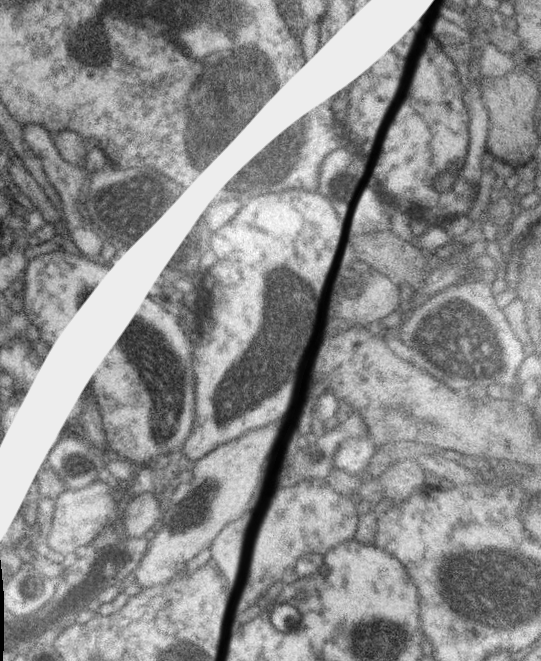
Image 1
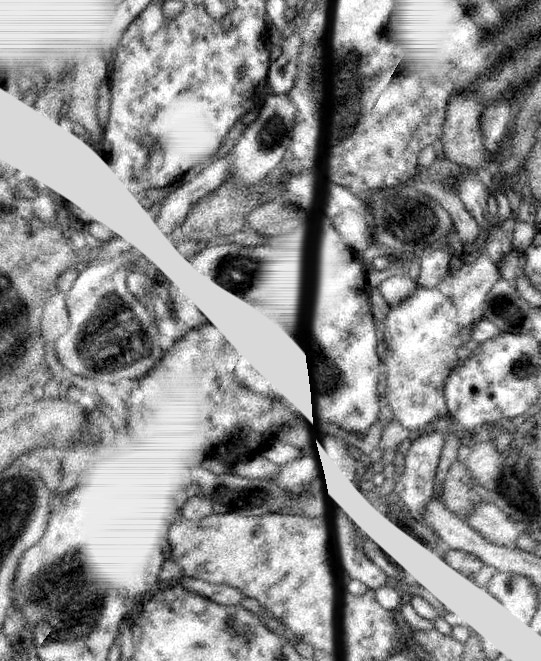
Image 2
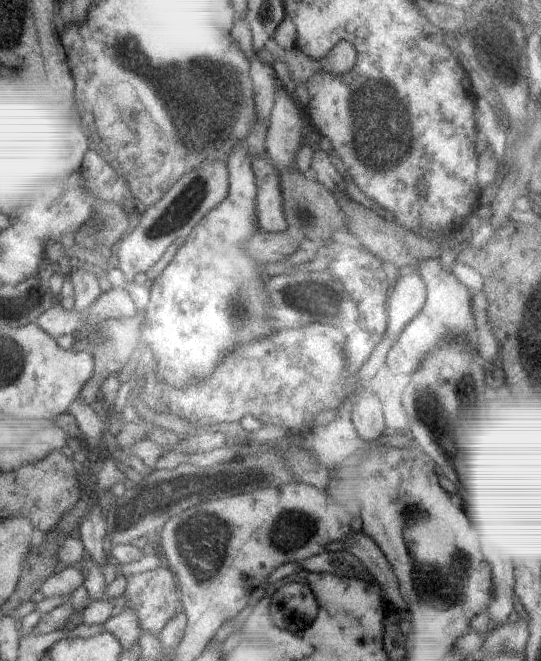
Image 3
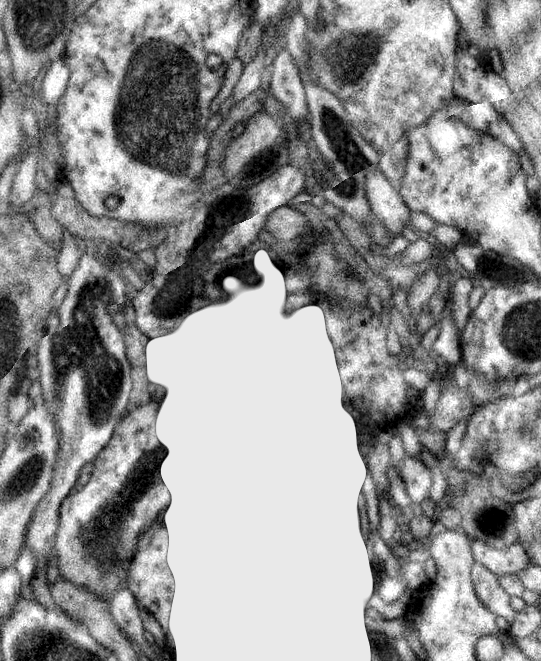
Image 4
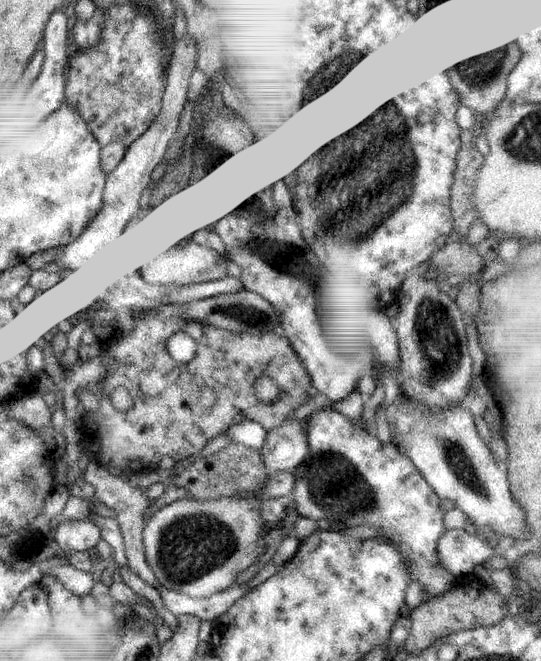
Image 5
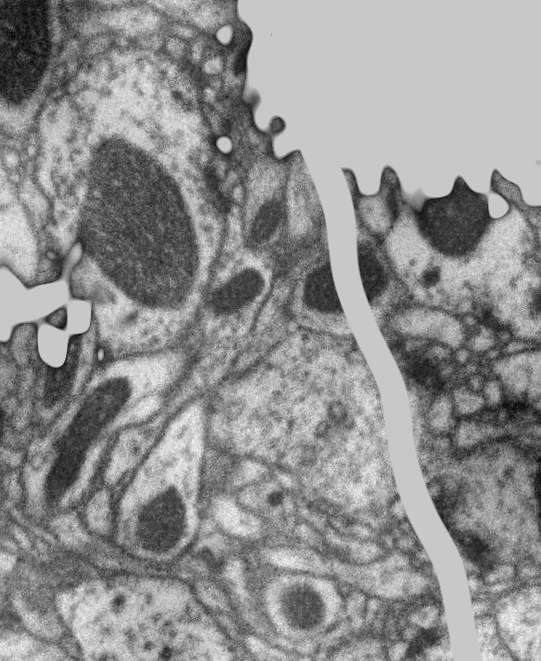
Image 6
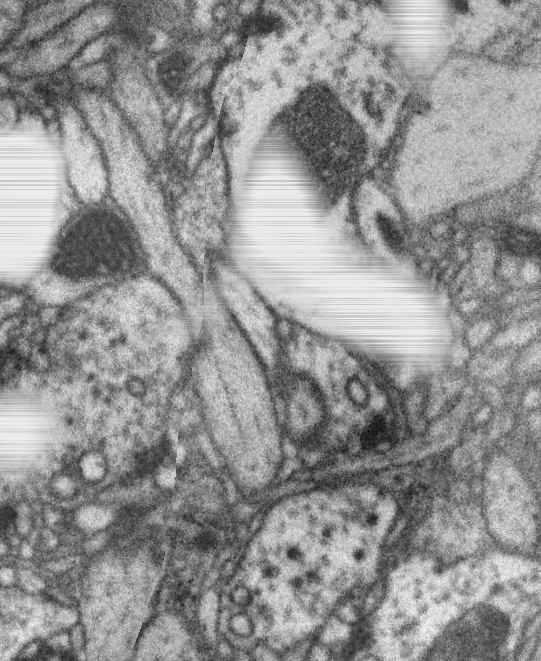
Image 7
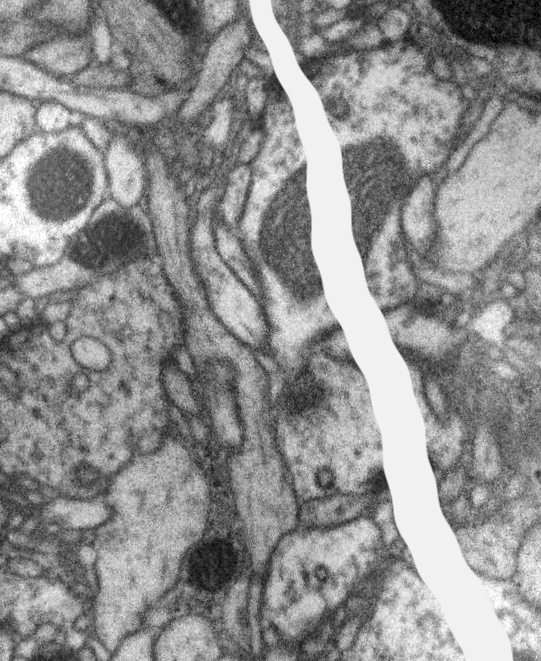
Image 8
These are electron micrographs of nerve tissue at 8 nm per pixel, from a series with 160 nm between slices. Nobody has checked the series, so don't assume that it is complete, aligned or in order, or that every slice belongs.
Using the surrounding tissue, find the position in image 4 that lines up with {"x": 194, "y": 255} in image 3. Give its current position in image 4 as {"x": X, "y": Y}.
{"x": 324, "y": 232}

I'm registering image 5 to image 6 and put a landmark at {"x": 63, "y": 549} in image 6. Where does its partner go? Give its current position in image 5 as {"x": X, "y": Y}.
{"x": 424, "y": 502}

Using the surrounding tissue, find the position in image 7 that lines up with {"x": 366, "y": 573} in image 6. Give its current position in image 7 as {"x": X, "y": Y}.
{"x": 105, "y": 528}

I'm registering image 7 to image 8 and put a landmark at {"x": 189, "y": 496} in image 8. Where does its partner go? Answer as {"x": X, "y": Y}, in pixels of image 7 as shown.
{"x": 161, "y": 503}

